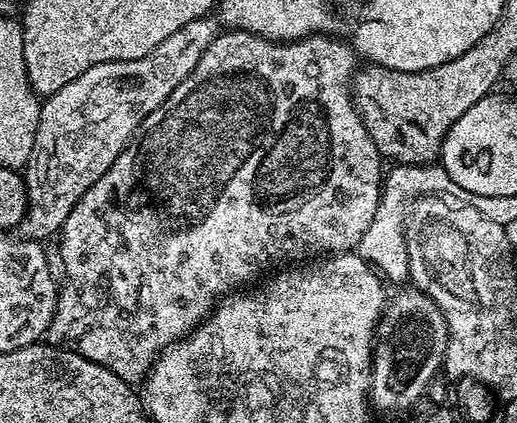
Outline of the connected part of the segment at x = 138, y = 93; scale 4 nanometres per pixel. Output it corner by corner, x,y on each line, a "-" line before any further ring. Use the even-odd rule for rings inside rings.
202,18
187,22
171,38
159,42
151,54
143,54
143,58
134,60
116,60
103,62
83,70
75,82
67,82
55,94
44,97
39,114
39,126
35,134
35,146
31,146
31,154
23,169
25,187
29,193
29,205
25,208
25,217
18,222
16,235
22,240
48,241
48,236
56,237
61,231
63,222
67,222
67,214
75,210
75,202
111,170
111,162
119,158
119,154
129,145
129,139
137,133
137,128
169,97
171,90
195,70
201,52
211,46
211,42
219,34
216,19

